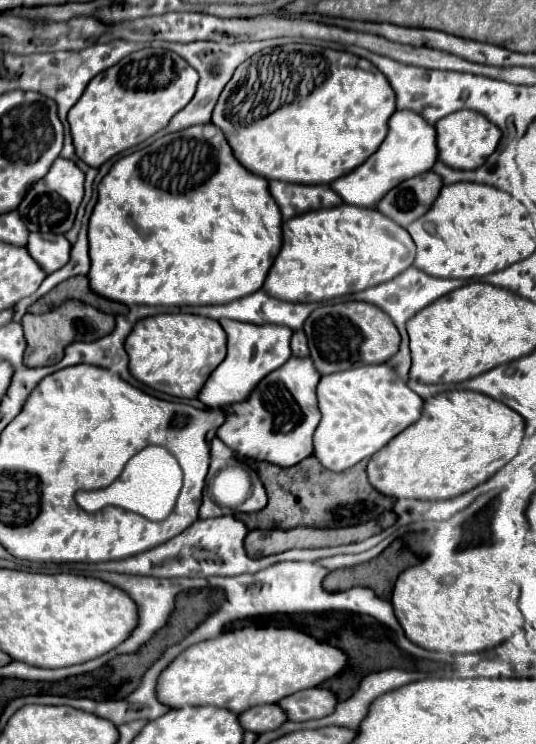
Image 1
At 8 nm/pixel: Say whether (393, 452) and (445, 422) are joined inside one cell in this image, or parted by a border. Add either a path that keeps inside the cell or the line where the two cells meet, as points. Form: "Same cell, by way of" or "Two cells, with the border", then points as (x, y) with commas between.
Same cell, by way of (441, 431)

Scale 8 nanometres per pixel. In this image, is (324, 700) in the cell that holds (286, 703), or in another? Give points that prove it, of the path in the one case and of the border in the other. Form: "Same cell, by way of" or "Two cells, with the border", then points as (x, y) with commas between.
Same cell, by way of (305, 695)

